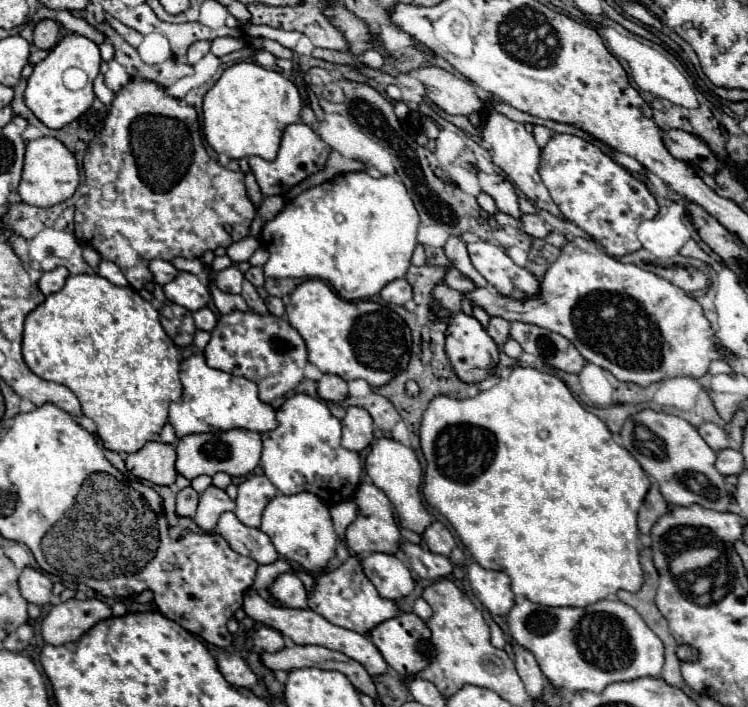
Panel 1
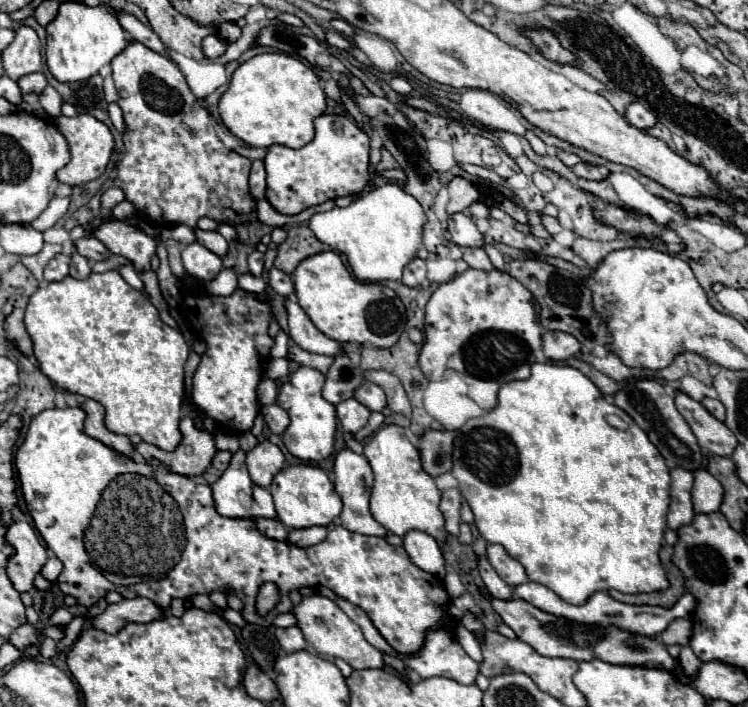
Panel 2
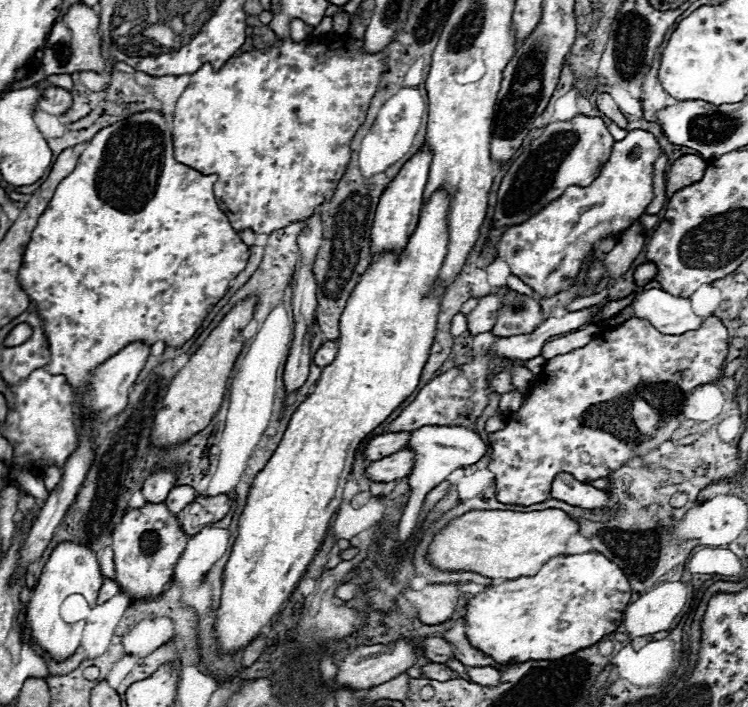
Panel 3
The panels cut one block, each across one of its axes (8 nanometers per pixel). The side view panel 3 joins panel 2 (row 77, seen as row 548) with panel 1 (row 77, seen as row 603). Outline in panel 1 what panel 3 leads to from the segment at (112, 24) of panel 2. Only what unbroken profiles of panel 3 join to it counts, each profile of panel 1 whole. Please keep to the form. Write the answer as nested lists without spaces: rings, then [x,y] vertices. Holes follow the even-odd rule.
[[[66,34],[58,40],[58,44],[48,52],[48,56],[38,62],[34,66],[34,72],[32,76],[28,78],[28,86],[26,86],[26,104],[28,108],[48,126],[48,128],[62,128],[66,124],[70,124],[72,120],[76,120],[82,112],[86,112],[86,108],[90,108],[92,100],[94,100],[94,90],[92,90],[92,84],[94,84],[94,78],[98,76],[98,70],[100,70],[100,64],[102,64],[102,58],[100,58],[100,48],[96,42],[92,42],[90,38],[86,36],[80,36],[80,34]],[[68,68],[80,68],[86,72],[88,76],[88,84],[82,88],[82,90],[68,90],[62,82],[62,74],[68,70]]]

